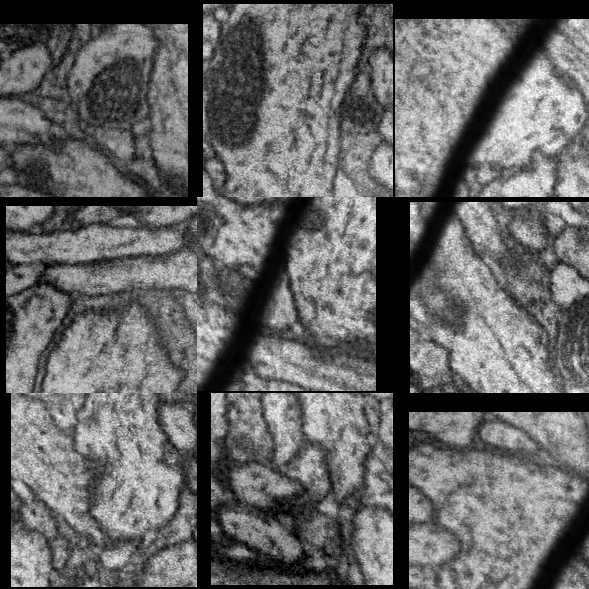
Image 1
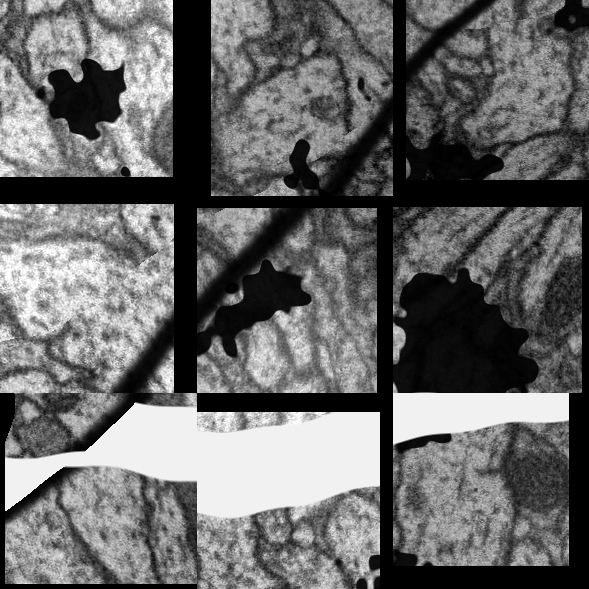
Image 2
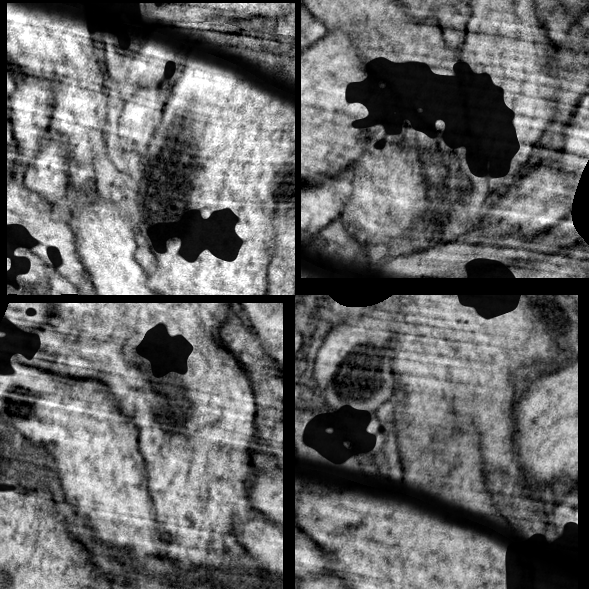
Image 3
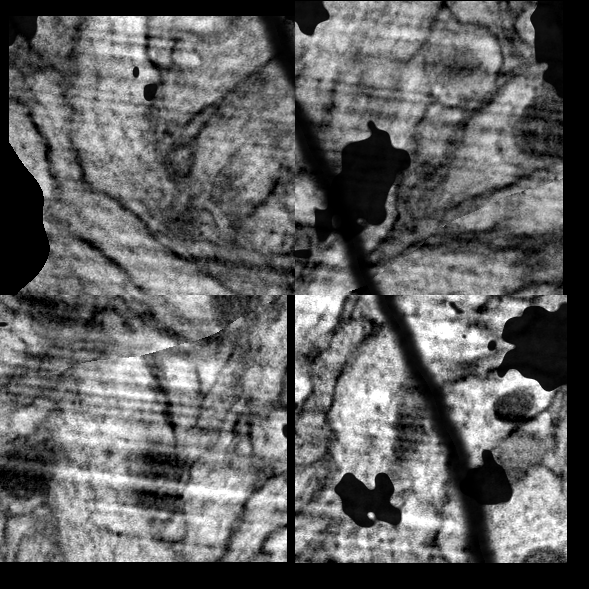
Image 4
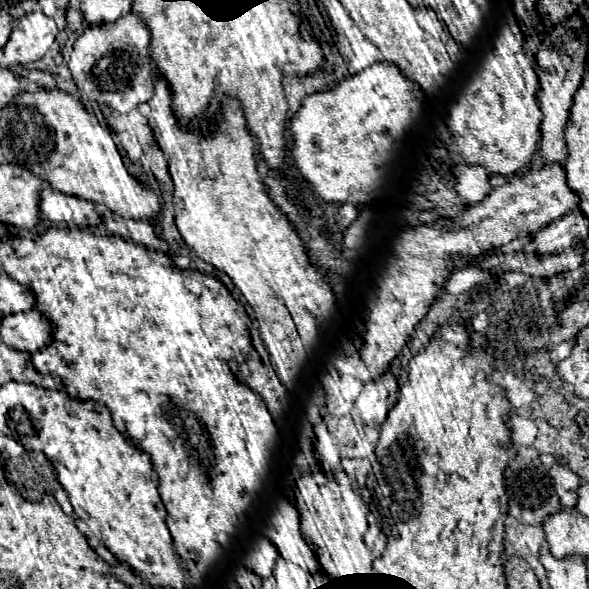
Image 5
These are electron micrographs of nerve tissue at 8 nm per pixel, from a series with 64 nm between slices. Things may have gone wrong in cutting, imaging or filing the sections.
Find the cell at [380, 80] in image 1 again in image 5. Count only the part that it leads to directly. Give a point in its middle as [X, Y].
[567, 481]

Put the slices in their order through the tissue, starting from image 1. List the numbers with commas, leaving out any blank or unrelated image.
1, 3, 5, 4, 2

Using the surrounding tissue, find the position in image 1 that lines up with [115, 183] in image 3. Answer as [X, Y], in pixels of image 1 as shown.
[381, 476]

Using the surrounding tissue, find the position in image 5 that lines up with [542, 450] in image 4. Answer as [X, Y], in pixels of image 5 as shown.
[0, 470]

